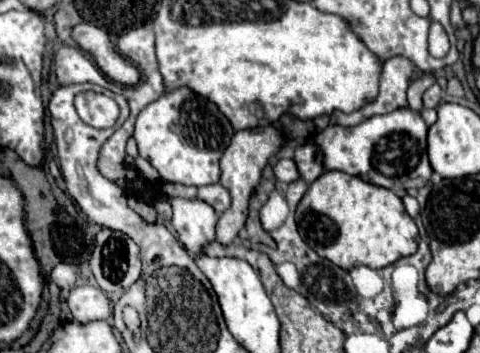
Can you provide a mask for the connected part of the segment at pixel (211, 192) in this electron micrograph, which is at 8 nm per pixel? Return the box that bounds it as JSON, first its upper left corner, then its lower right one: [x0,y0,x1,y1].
[197,184,231,214]

